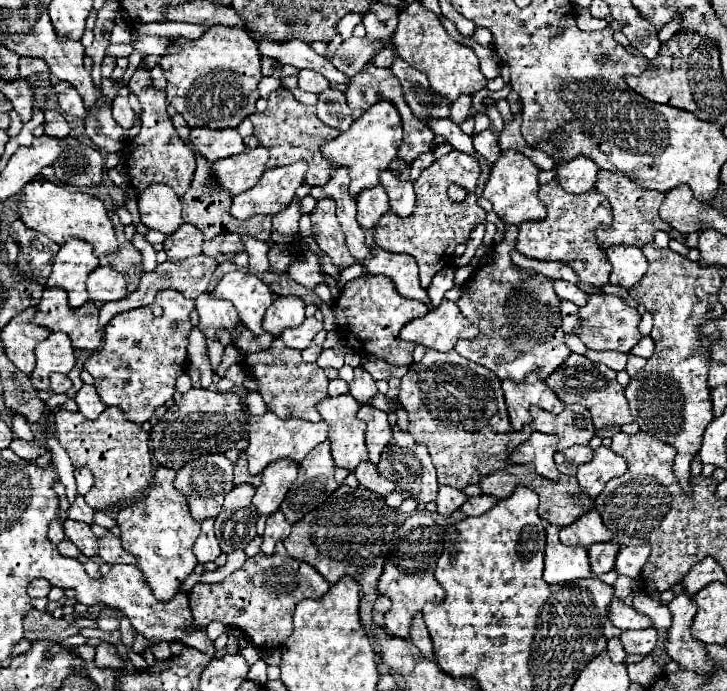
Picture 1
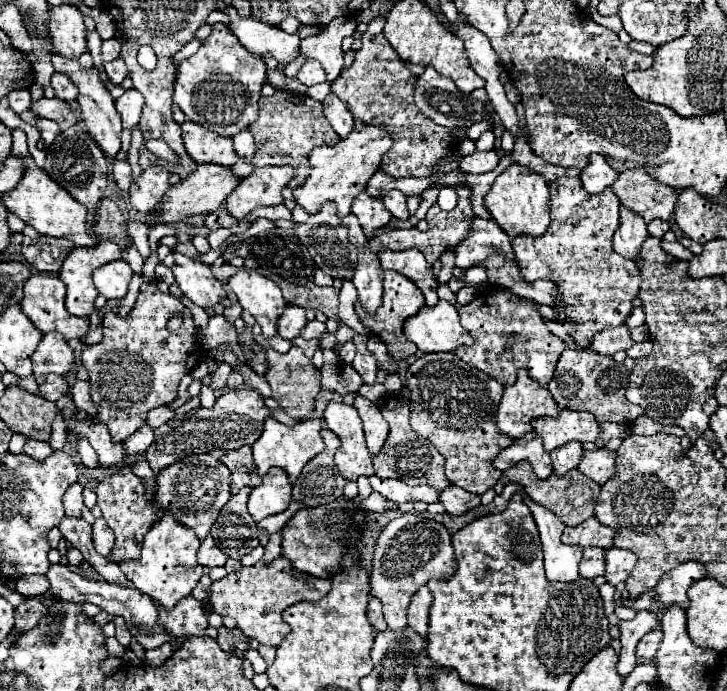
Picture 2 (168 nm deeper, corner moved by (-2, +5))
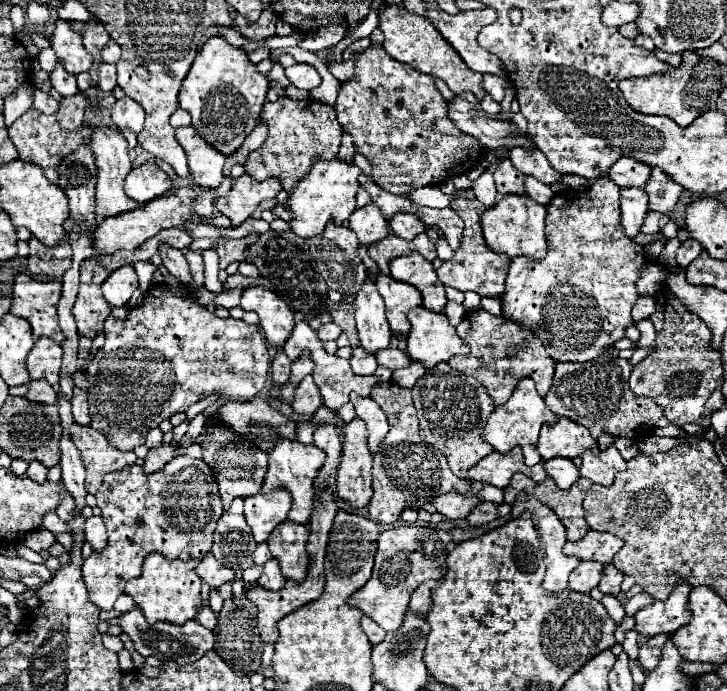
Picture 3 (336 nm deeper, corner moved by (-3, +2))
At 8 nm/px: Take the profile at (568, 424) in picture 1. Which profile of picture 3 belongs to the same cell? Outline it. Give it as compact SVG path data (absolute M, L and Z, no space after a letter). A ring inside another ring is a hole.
M559 419L555 425L543 425L537 441L537 451L545 461L553 457L573 459L585 449L599 451L599 443L591 437L587 427L571 419Z

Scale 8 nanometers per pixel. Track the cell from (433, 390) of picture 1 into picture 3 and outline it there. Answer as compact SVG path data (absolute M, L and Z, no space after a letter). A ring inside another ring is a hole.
M439 363L433 369L427 369L425 375L417 379L411 393L417 407L421 437L435 445L447 457L449 467L457 477L467 479L469 469L495 451L481 437L489 415L495 411L495 405L491 403L493 399L489 397L487 389L479 385L475 377L459 373L449 363Z

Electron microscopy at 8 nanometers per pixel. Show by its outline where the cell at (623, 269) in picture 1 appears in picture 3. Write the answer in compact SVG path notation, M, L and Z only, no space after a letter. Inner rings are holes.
M639 187L621 189L621 227L629 239L641 233L645 215L647 215L647 193Z

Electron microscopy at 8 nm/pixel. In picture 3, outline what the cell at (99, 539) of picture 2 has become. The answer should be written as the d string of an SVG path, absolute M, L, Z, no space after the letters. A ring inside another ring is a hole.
M89 517L85 521L85 539L91 543L93 551L101 551L107 547L107 529L101 517Z

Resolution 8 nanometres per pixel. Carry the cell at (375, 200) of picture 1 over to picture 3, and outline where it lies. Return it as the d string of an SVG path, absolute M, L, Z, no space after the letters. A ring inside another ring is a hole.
M369 203L361 209L355 209L349 217L349 223L351 223L349 227L359 237L359 243L363 243L363 245L377 243L389 235L389 223L381 215L381 211L375 203Z

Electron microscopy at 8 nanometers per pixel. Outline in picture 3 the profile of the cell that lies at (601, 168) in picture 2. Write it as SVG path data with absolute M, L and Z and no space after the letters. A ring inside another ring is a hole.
M621 157L615 165L611 165L611 169L607 171L609 179L625 189L625 187L641 187L643 183L647 183L647 177L651 173L649 165L643 165L631 157Z

